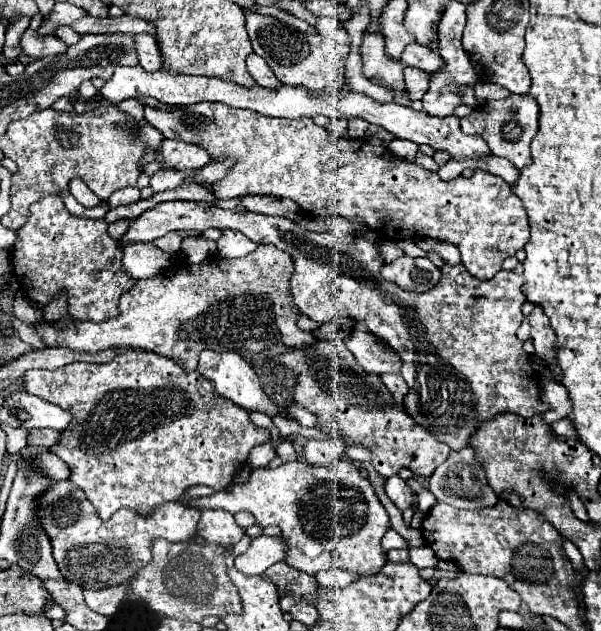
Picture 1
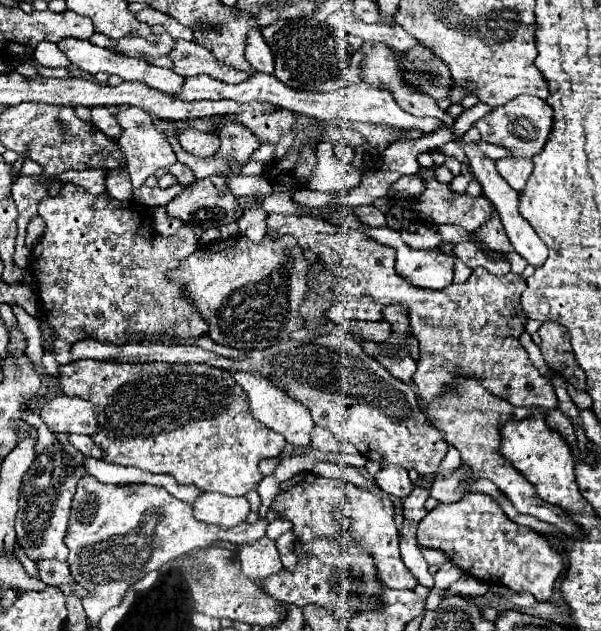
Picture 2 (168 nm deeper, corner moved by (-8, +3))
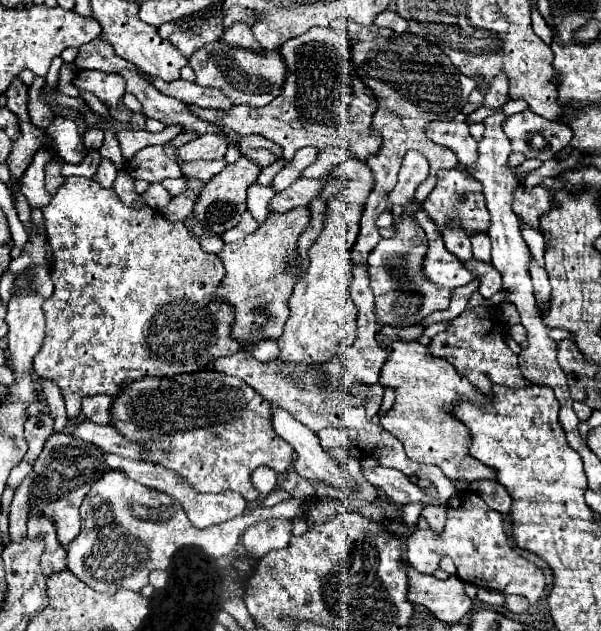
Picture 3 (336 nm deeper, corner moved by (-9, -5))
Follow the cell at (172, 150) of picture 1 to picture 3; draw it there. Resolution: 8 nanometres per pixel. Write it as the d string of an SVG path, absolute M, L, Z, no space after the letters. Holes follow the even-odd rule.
M200 135L198 139L188 141L186 145L178 147L178 157L182 161L212 161L212 159L222 159L228 149L226 139L218 135Z

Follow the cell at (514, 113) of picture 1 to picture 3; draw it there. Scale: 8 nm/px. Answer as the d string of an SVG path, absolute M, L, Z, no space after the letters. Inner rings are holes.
M530 109L508 117L508 119L504 121L504 133L506 133L508 139L512 141L512 151L524 153L526 159L538 157L538 159L542 159L542 161L554 159L554 157L556 157L564 147L568 147L568 143L572 141L572 129L570 129L568 125L558 123L558 121L548 121L548 119L532 113Z

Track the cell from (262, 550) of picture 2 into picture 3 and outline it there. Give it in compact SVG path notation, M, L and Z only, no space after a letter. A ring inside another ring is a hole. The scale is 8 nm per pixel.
M268 521L250 527L242 535L242 545L246 555L254 557L256 561L262 559L268 551L288 547L292 539L292 521Z

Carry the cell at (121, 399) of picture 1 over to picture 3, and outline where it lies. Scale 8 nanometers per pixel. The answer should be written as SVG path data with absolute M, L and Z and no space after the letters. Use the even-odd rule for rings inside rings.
M196 371L176 377L144 377L124 383L110 407L110 423L120 435L132 443L140 443L144 459L164 469L174 471L200 493L236 491L246 501L258 501L260 493L252 485L252 473L256 467L270 467L276 473L286 471L292 465L294 449L280 439L270 425L270 403L258 395L242 379L228 377L216 371Z

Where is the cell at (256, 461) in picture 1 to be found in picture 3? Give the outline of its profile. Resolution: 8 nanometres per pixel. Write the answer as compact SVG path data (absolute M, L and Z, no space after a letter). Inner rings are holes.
M260 467L260 469L256 469L256 473L252 473L252 481L256 483L254 487L262 495L268 495L276 487L276 473L272 469L268 469L268 467Z

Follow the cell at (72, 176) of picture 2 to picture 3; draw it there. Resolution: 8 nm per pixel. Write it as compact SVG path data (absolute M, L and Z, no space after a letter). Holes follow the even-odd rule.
M102 159L100 165L98 165L98 171L96 171L96 175L94 175L92 179L94 179L96 183L100 183L102 187L110 189L112 183L114 183L114 179L116 179L116 175L118 175L118 171L116 171L116 167L112 165L112 161L110 161L110 159Z

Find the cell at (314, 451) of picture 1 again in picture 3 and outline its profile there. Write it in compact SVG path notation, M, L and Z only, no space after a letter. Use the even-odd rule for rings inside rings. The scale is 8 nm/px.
M334 427L322 429L322 431L318 433L318 437L320 437L320 445L322 445L326 451L328 451L328 449L342 447L342 445L344 445L344 441L346 441L344 433L342 433L340 429L334 429Z

